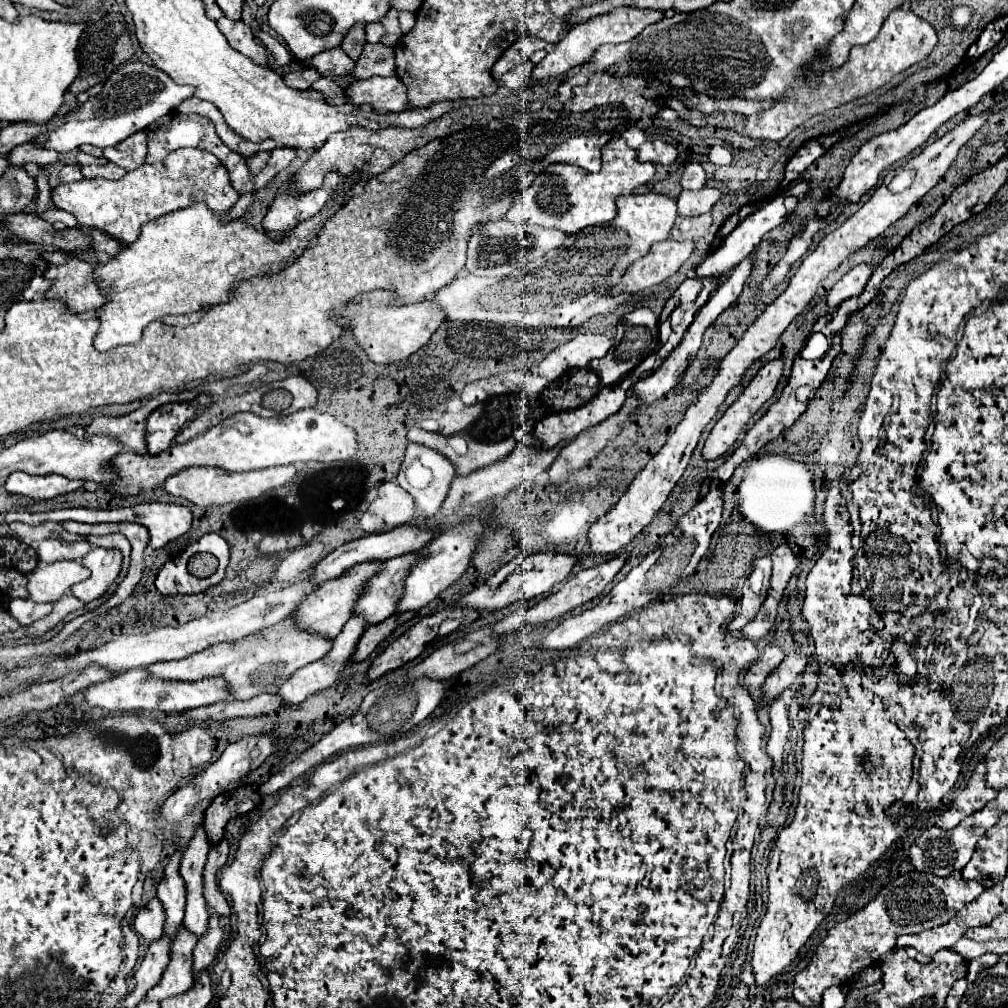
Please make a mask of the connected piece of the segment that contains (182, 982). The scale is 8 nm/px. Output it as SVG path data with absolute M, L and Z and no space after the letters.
M184 926L178 928L176 938L172 940L170 950L170 962L160 978L160 982L148 990L148 998L170 998L176 994L186 992L194 984L192 974L192 950L196 946L198 938L186 930Z

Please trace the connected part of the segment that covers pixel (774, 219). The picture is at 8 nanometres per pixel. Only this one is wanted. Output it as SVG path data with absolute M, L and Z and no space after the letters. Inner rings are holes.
M788 192L780 194L780 196L774 198L772 202L766 202L762 208L758 208L754 214L746 216L746 218L720 242L720 246L718 246L712 254L708 254L708 256L696 266L694 274L696 274L698 278L716 278L716 280L726 278L744 258L748 258L748 256L754 252L754 248L760 244L760 240L762 240L762 236L764 236L766 232L770 232L772 228L780 226L780 224L786 220L786 216L788 216L788 208L786 208L786 202L784 202L784 200L786 200L786 194L788 194Z

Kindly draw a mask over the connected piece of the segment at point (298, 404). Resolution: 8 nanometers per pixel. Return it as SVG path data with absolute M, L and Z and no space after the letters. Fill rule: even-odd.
M290 376L280 382L280 386L288 392L292 392L294 402L292 402L292 412L304 410L304 408L314 408L316 406L316 388L302 376Z

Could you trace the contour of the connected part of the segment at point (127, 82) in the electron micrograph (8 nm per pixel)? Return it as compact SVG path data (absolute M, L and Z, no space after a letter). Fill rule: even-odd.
M128 62L116 72L112 72L112 76L104 82L100 94L90 96L84 104L78 104L74 110L70 110L60 128L38 134L32 138L32 142L58 154L74 152L84 144L92 144L104 150L108 146L118 144L120 140L126 140L130 134L148 128L158 118L174 112L178 104L192 94L194 88L176 84L162 70L142 62Z

